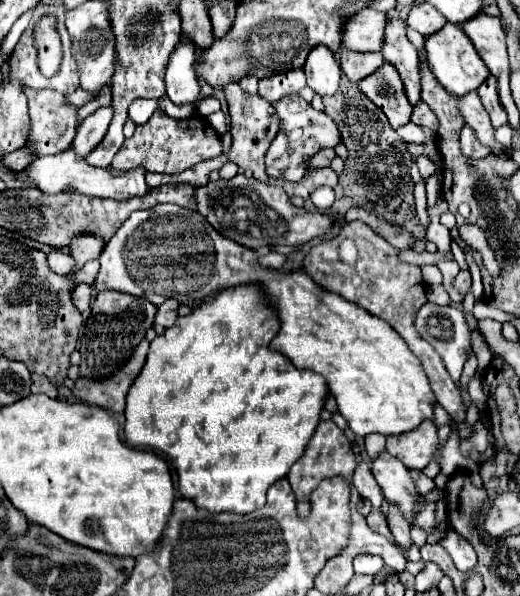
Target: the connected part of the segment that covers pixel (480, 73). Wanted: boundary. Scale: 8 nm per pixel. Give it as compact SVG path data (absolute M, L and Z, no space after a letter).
M447 22L443 30L439 30L435 36L429 36L425 40L425 48L427 48L427 60L429 66L435 74L435 78L443 84L443 88L455 96L465 96L473 90L477 90L489 76L491 72L487 72L487 66L483 64L481 56L477 54L475 46L471 44L471 38L463 32L463 28L459 24Z

